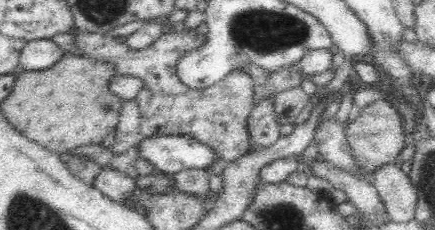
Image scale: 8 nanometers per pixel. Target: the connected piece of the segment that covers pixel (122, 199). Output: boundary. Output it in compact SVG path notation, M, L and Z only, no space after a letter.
M109 166L102 167L93 179L92 185L116 203L127 205L139 214L147 214L141 203L135 203L133 192L137 187L136 182L127 173L111 169Z

